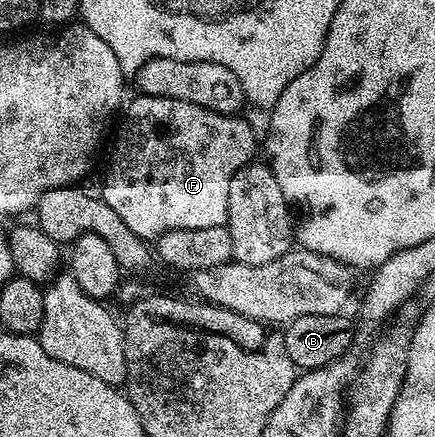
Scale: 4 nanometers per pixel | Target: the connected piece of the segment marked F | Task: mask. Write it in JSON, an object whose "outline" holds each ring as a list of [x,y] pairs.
{"outline":[[[135,96],[122,111],[123,123],[111,146],[111,159],[102,171],[105,204],[141,239],[154,240],[173,228],[217,228],[227,221],[229,184],[241,167],[256,157],[255,130],[233,114],[209,112],[176,98]]]}

